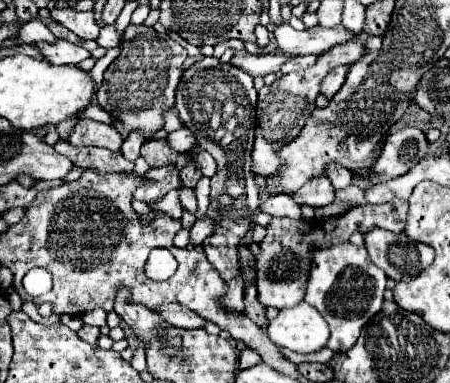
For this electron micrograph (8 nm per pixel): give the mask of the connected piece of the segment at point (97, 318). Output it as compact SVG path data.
M103 309L87 311L87 315L83 315L81 319L83 319L83 323L87 323L87 325L97 325L97 327L107 325L107 313L105 313Z

